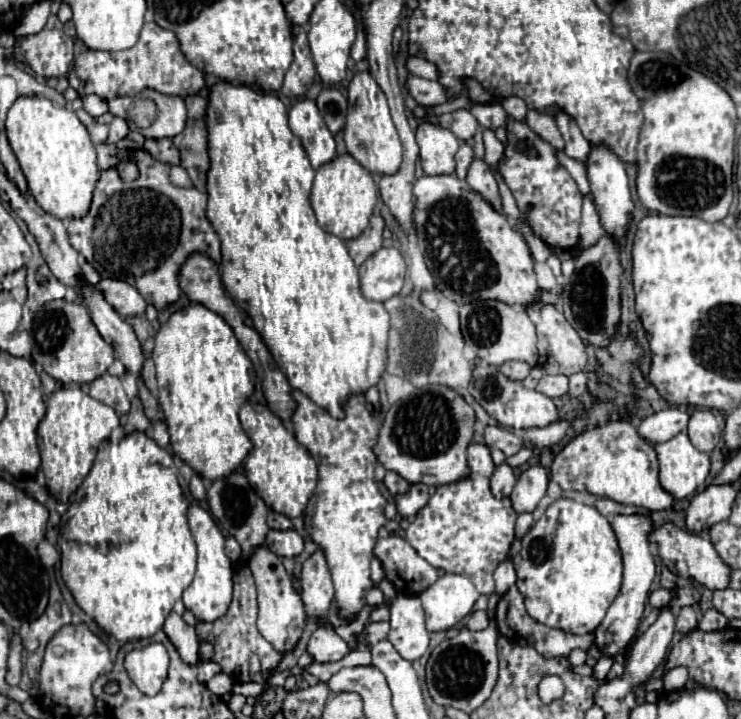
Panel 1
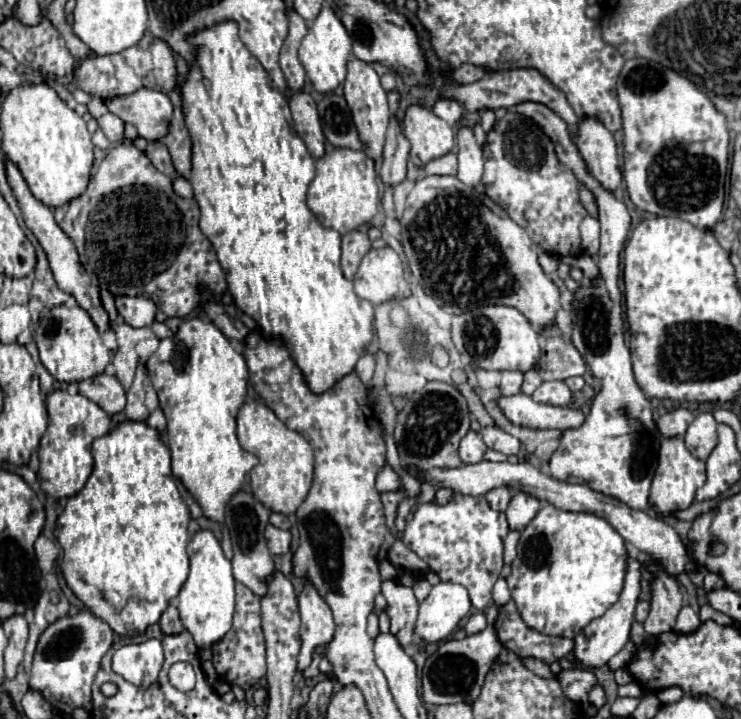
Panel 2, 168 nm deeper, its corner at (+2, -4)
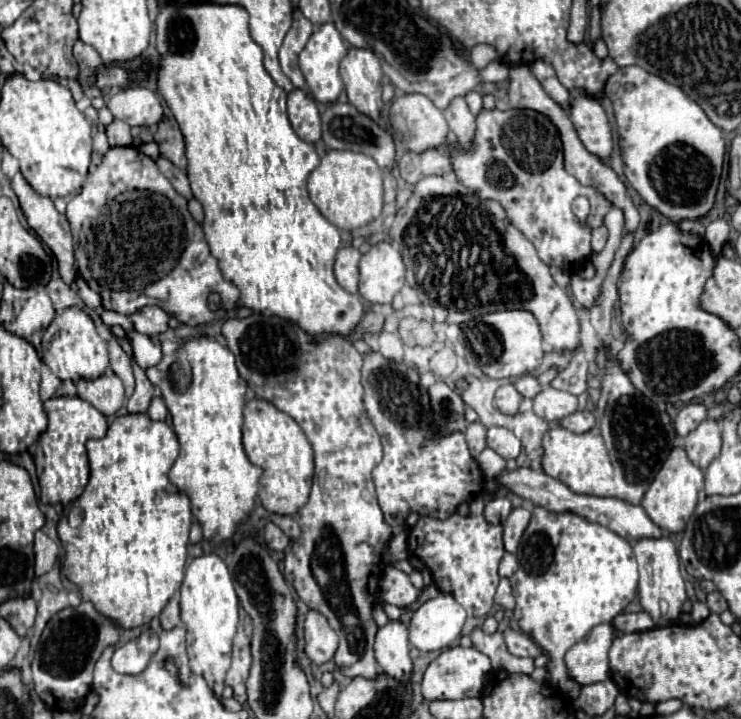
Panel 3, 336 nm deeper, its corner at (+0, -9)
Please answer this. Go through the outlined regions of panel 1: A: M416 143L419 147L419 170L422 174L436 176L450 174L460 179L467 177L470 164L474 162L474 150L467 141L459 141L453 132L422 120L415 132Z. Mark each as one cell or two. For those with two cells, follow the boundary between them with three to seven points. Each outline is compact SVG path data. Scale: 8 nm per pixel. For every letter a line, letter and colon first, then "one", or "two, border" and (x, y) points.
A: two, border (461, 141), (454, 157), (455, 174)

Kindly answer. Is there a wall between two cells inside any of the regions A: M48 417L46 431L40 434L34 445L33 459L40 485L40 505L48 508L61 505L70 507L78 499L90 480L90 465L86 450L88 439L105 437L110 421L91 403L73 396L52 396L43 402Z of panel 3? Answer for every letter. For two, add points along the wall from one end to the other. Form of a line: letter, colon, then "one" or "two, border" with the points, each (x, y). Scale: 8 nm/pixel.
A: one

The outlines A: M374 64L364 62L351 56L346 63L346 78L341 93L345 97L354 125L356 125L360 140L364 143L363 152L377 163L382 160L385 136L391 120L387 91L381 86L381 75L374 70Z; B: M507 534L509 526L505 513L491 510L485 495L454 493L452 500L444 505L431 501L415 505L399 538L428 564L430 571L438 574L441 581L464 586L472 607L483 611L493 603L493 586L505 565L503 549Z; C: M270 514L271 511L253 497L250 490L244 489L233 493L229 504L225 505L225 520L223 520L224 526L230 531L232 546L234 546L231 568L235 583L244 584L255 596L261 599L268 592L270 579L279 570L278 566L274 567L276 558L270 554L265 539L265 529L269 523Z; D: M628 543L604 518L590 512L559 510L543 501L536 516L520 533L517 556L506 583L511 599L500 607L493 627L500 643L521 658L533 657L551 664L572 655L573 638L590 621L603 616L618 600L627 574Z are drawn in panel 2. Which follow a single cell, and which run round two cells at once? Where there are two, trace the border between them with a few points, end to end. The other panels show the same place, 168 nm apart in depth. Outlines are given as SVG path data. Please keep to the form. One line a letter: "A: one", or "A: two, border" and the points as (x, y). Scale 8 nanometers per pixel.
A: one
B: one
C: one
D: two, border (512, 598), (519, 616), (529, 627), (547, 635), (560, 635), (572, 639)

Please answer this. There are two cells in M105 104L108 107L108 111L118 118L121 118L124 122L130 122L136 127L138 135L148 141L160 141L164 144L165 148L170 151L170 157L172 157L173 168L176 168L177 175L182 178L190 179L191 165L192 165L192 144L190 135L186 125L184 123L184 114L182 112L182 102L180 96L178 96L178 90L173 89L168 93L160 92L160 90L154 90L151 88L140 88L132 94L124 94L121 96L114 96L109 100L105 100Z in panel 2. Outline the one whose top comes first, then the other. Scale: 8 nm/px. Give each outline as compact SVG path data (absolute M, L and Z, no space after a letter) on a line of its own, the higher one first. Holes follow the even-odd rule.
M140 88L132 94L105 100L108 111L136 127L138 135L148 141L160 141L171 123L172 101L167 93Z
M178 90L168 91L168 97L172 101L173 114L171 123L168 126L168 133L160 138L160 143L170 151L173 168L176 168L177 175L190 179L192 165L192 144L190 135L184 123L182 102L178 96Z

